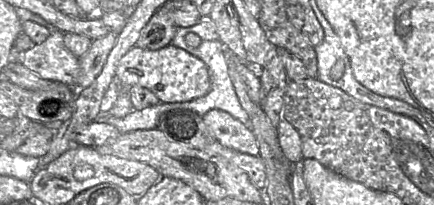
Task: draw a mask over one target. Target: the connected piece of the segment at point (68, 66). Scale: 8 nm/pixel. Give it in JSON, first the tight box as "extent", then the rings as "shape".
{"extent":[20,29,79,87],"shape":[[[53,29],[46,40],[34,44],[20,56],[20,62],[39,77],[76,87],[79,58],[64,44],[64,33]]]}

